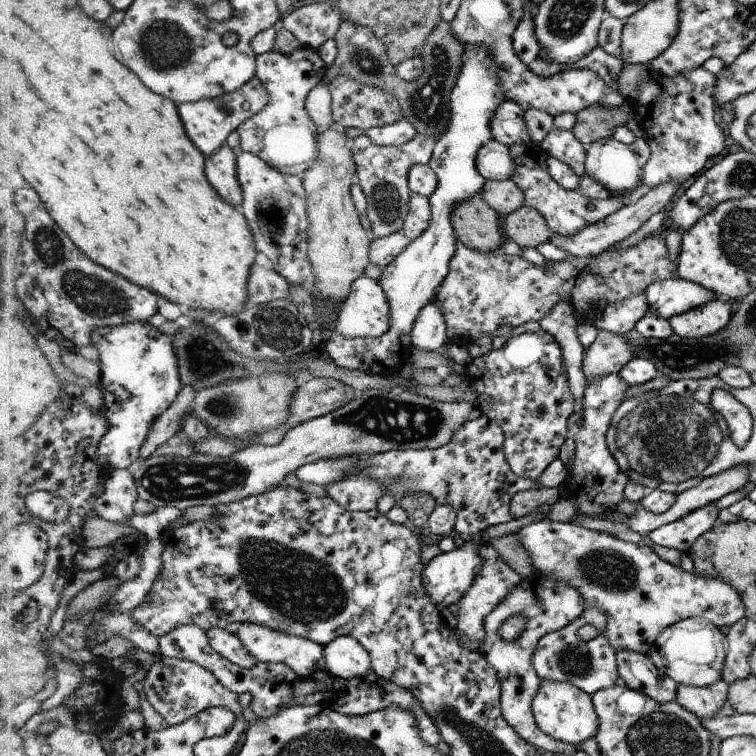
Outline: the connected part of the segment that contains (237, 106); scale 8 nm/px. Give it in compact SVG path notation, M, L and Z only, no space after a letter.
M254 76L238 92L224 94L224 96L212 100L204 99L182 103L179 108L182 116L184 116L184 124L188 128L188 134L192 136L192 140L196 140L196 144L200 144L200 150L209 157L214 156L216 152L220 152L228 144L227 140L230 140L232 133L236 132L248 118L258 114L268 104L269 100L264 84L257 76Z

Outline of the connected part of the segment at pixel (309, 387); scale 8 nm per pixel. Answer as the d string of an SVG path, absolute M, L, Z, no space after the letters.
M326 377L314 379L302 384L294 392L291 402L290 422L307 422L321 417L337 408L346 406L357 395L357 392L341 380Z

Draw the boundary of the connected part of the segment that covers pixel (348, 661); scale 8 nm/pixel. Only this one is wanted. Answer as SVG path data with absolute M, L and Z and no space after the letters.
M338 634L323 646L327 670L337 678L352 679L364 674L372 667L371 653L356 637Z

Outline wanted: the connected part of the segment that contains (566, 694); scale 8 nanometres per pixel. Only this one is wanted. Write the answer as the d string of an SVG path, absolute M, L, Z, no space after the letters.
M544 680L540 684L535 700L532 700L532 712L536 724L554 740L566 744L582 744L588 738L594 738L599 728L599 715L591 695L574 684L568 682L552 682Z

